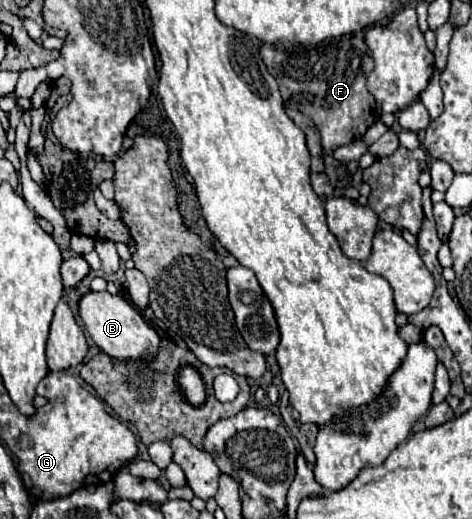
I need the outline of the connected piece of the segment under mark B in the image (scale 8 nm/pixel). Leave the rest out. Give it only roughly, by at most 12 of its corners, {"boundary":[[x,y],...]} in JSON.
{"boundary":[[87,293],[79,315],[109,357],[147,359],[161,339],[123,297]]}

